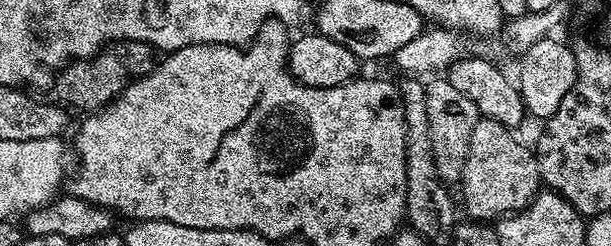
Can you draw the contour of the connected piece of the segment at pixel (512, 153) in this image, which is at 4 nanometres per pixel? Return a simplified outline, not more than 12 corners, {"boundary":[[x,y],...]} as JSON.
{"boundary":[[480,117],[461,178],[466,216],[495,223],[540,192],[532,146]]}

